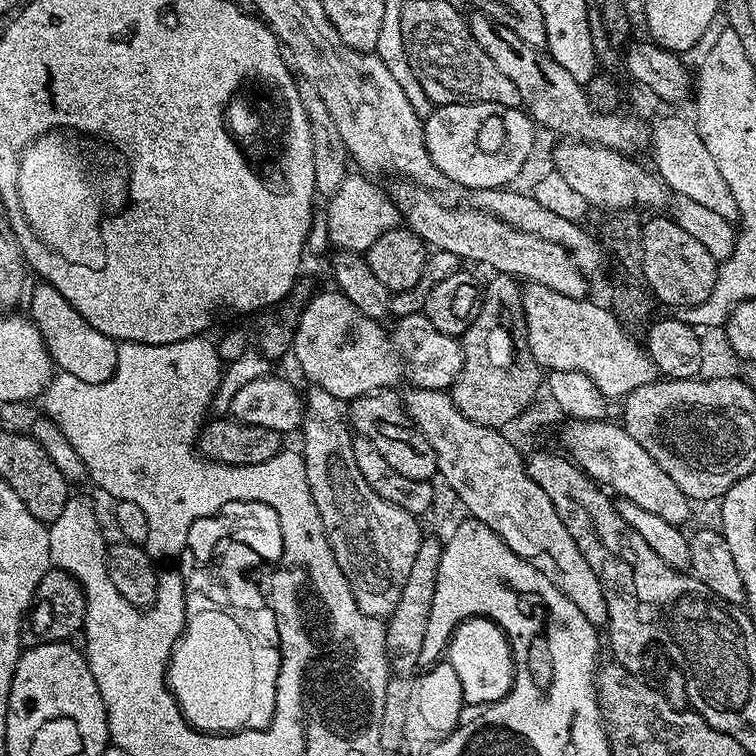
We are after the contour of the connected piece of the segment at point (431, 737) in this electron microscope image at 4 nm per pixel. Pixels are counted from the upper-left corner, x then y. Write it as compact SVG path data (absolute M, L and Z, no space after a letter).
M439 661L428 672L406 676L408 683L408 701L399 730L405 739L404 749L407 755L427 753L428 749L440 743L461 723L462 708L465 707L462 685L454 668L446 661Z

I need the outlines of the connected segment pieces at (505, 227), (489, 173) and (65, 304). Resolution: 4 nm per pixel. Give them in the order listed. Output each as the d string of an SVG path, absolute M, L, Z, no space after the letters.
M417 192L402 210L405 225L429 247L457 254L461 261L482 262L495 273L506 273L527 283L547 286L570 298L585 299L589 295L589 277L576 267L568 251L549 240L512 228L497 216L469 206L464 212L449 208L428 192Z
M494 102L477 104L442 104L433 107L431 114L424 120L426 150L444 175L445 181L461 184L464 188L503 188L511 185L511 180L524 168L532 147L536 144L536 132L531 116L520 108L502 106Z
M43 282L37 283L36 289L31 295L30 308L27 310L34 327L42 334L42 342L50 354L53 365L60 372L74 374L87 384L101 384L106 382L114 374L118 366L118 344L106 334L94 330L74 306L54 286Z

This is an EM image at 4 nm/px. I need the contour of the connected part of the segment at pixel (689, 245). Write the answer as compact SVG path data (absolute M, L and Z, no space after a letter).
M656 214L653 220L645 219L640 225L642 234L642 266L639 271L644 275L643 283L657 301L669 304L672 308L687 310L706 302L710 290L714 290L718 262L705 250L702 242L686 234L675 219L668 220L664 214Z

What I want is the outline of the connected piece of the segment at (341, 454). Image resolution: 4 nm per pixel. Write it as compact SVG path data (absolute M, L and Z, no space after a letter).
M315 386L307 390L309 392L304 396L302 455L306 466L306 482L310 482L310 494L314 498L314 506L318 506L318 514L322 518L322 526L330 542L330 550L342 574L346 574L358 606L368 616L387 618L392 615L394 606L398 606L398 598L402 598L402 586L406 586L406 578L410 575L414 558L418 555L418 546L422 539L421 521L406 510L402 510L402 506L394 506L394 502L386 502L386 498L374 494L370 482L366 482L354 458L352 445L354 433L341 405L330 394L326 394L326 390Z

